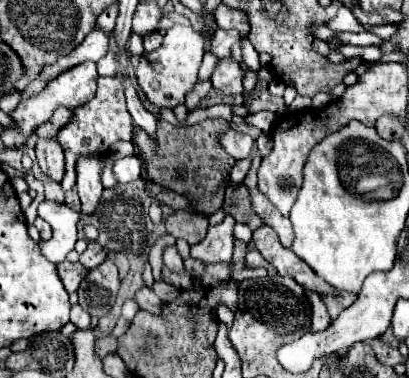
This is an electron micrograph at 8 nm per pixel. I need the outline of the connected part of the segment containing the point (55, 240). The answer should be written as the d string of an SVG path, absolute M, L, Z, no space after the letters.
M43 201L39 205L39 215L53 227L53 237L47 241L41 240L39 246L43 255L51 263L65 261L67 253L77 243L77 225L79 225L79 213L69 209L65 203L55 201Z

